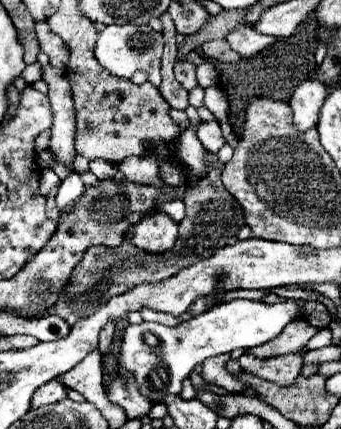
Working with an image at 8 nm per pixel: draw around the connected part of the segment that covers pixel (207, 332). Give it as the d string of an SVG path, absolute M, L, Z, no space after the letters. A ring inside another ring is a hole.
M233 299L221 305L213 305L209 311L179 323L177 327L165 327L159 323L141 323L129 325L121 343L121 365L127 371L135 373L135 381L141 387L141 393L149 397L153 403L163 399L165 395L179 395L181 383L189 373L201 365L207 357L231 353L235 349L249 349L257 345L265 345L267 341L281 335L281 331L297 319L307 319L309 311L303 309L297 301L283 299L277 303L265 301L249 301L249 299ZM145 333L153 333L159 337L159 347L149 347L143 337Z

